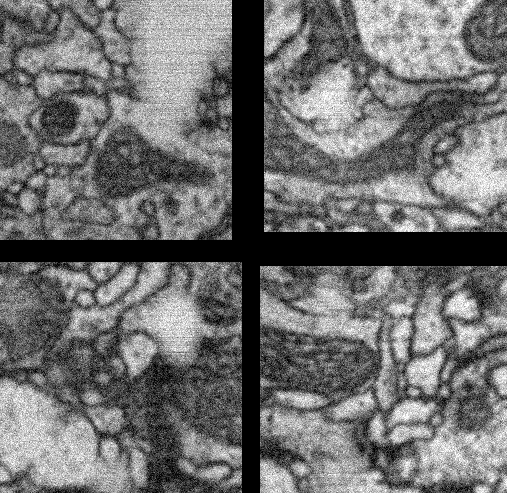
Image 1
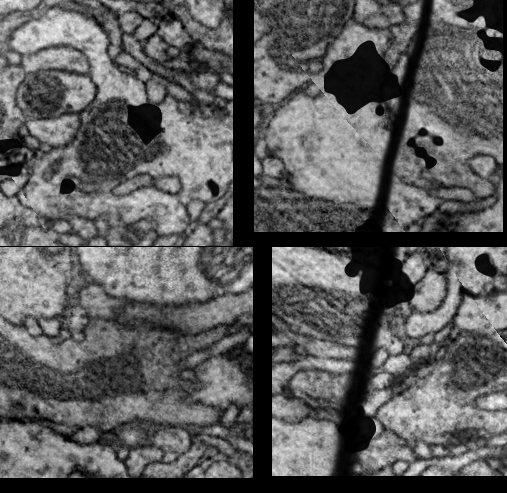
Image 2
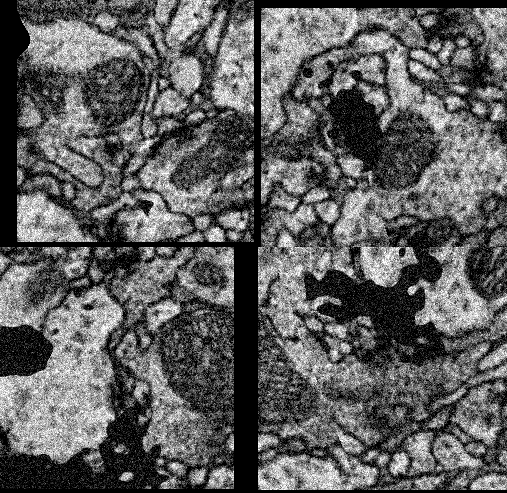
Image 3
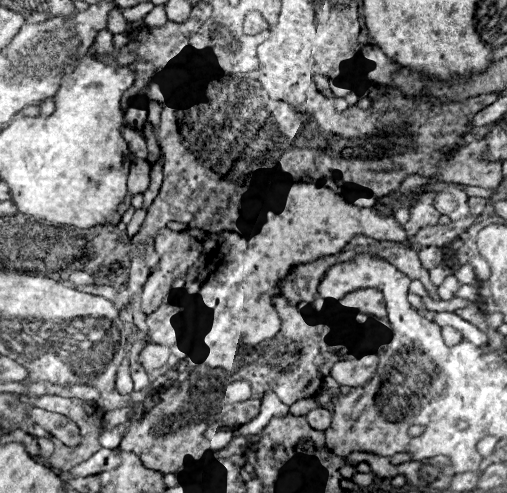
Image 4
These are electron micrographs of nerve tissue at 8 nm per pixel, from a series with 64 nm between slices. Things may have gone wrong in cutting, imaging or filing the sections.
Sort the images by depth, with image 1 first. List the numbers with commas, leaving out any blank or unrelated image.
1, 2, 4, 3

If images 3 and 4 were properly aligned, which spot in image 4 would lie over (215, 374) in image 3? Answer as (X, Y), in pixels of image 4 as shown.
(227, 137)

